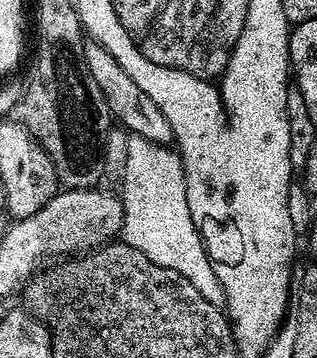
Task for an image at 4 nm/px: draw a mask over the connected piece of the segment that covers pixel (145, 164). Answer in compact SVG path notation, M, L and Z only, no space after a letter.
M127 133L126 161L120 171L122 192L120 199L123 206L123 226L121 241L144 252L148 260L160 264L164 268L172 268L172 272L180 272L204 300L221 307L225 303L224 288L214 271L214 263L206 254L206 246L198 233L196 224L188 208L186 195L186 169L177 149L152 140L144 140L144 136Z

